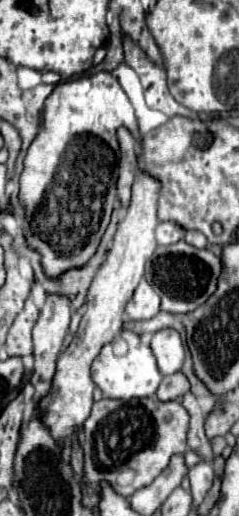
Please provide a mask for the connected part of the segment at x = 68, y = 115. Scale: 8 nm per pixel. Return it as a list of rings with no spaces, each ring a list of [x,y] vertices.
[[[95,72],[91,76],[61,82],[45,100],[45,106],[41,110],[41,128],[23,160],[23,172],[19,178],[19,200],[25,210],[25,242],[31,250],[39,254],[43,274],[47,278],[59,278],[71,268],[83,268],[101,242],[117,198],[117,128],[121,126],[125,126],[129,132],[139,134],[133,106],[123,88],[119,86],[117,78],[109,72]]]

